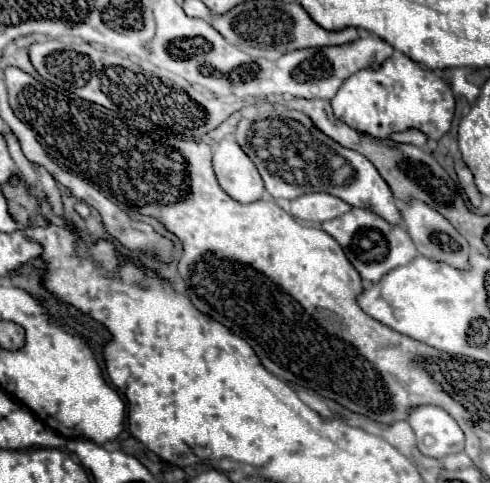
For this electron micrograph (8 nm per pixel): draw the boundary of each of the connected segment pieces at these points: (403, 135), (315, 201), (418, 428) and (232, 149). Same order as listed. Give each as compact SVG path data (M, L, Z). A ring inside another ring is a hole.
M405 130L405 132L397 132L393 136L389 136L393 142L403 142L403 144L413 144L413 146L425 146L427 136L423 132L417 130Z
M325 192L305 194L291 202L291 216L305 220L305 222L317 222L317 224L337 218L349 210L351 206L347 202L343 202L337 196L325 194Z
M415 406L409 410L409 424L417 436L417 448L431 458L443 458L447 454L455 454L463 450L463 432L457 422L437 406Z
M225 138L213 152L213 170L219 186L237 202L255 202L265 194L263 180L233 138Z

